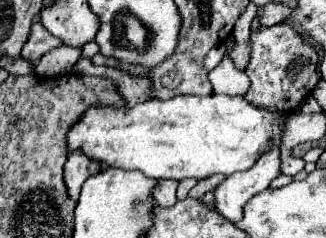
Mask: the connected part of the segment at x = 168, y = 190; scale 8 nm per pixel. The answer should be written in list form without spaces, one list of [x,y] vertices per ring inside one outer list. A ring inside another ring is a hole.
[[[158,180],[158,186],[154,186],[154,202],[158,206],[174,206],[176,204],[176,188],[178,188],[178,182],[174,180]]]

